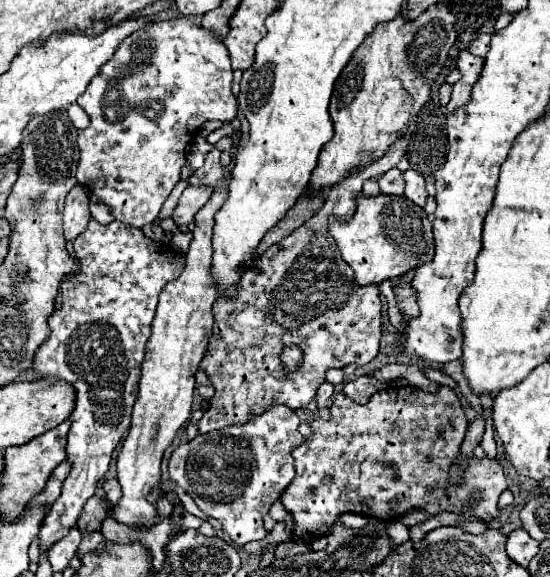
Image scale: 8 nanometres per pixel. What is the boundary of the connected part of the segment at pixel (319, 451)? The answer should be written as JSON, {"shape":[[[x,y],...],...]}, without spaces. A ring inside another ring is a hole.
{"shape":[[[392,386],[376,392],[366,406],[352,402],[346,394],[336,394],[332,402],[332,420],[314,420],[312,438],[308,438],[300,448],[292,452],[296,460],[296,476],[292,484],[284,490],[282,502],[294,520],[294,540],[314,542],[326,536],[334,526],[336,518],[352,512],[362,516],[374,516],[384,522],[392,522],[410,510],[424,510],[430,516],[440,512],[462,514],[466,520],[482,520],[486,524],[500,518],[498,498],[506,490],[506,476],[498,460],[488,456],[468,458],[468,474],[464,482],[448,482],[448,470],[452,462],[460,456],[460,444],[466,434],[466,414],[452,388],[442,386],[438,392],[430,394],[414,386]],[[332,476],[332,484],[324,484],[322,478]]]}

